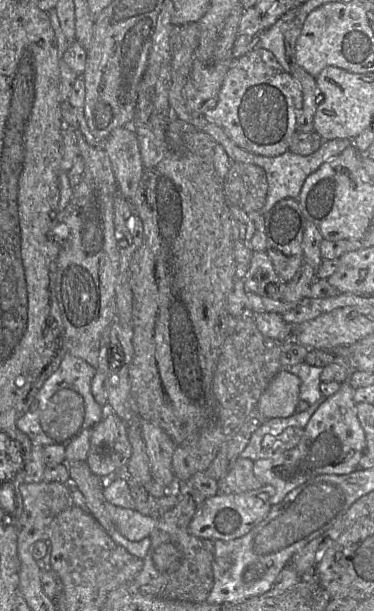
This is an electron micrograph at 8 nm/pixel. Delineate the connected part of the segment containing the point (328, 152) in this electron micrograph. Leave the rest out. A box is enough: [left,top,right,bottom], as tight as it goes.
[253,139,353,212]

